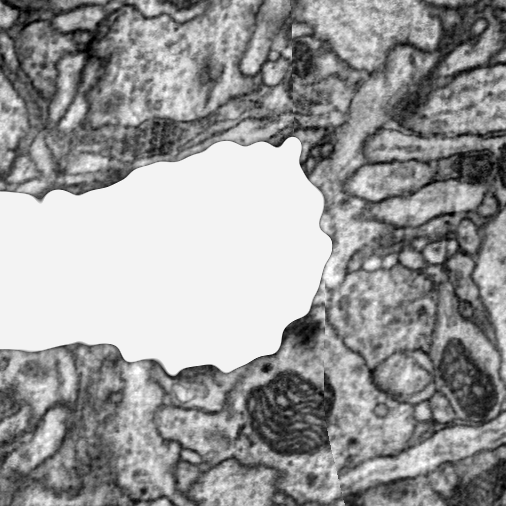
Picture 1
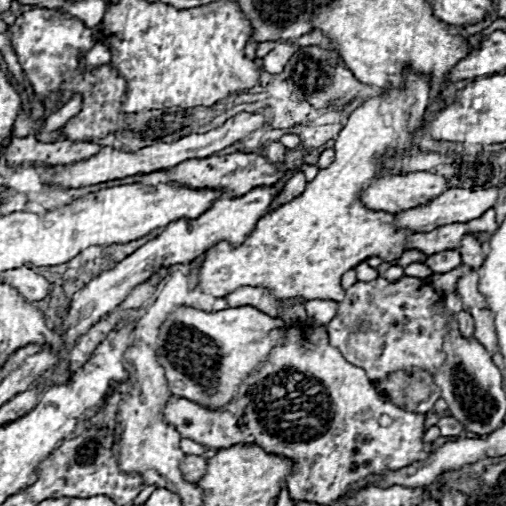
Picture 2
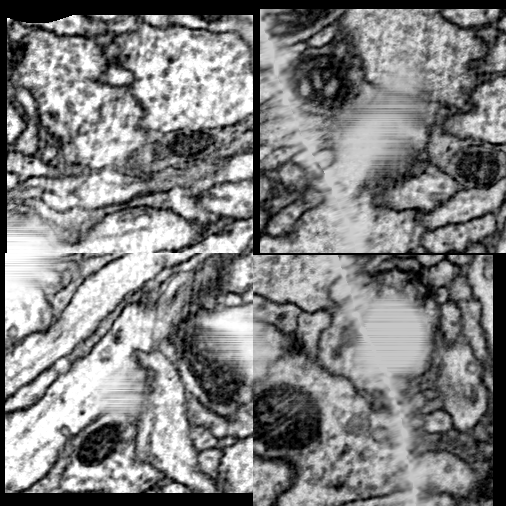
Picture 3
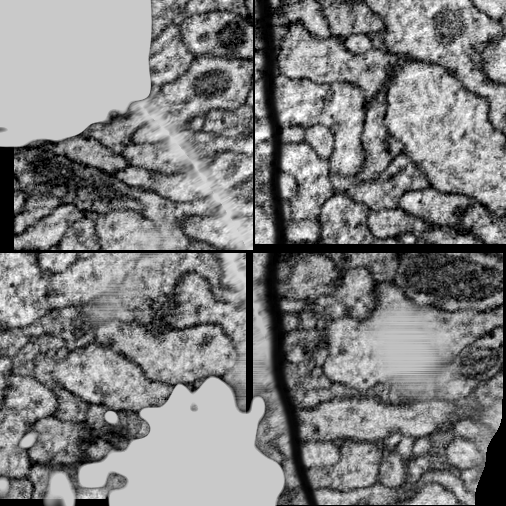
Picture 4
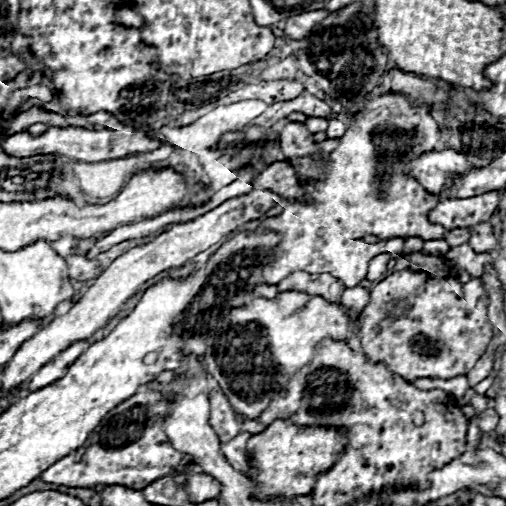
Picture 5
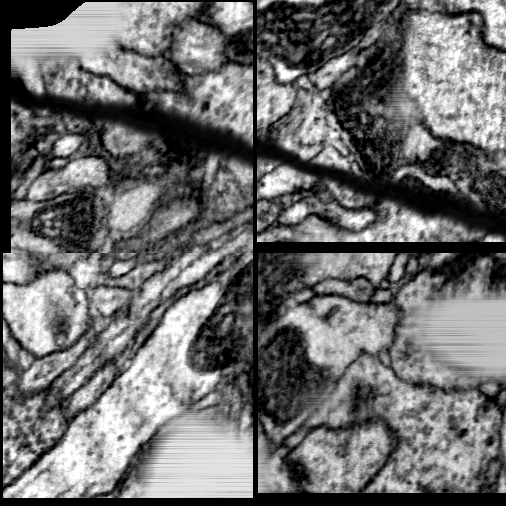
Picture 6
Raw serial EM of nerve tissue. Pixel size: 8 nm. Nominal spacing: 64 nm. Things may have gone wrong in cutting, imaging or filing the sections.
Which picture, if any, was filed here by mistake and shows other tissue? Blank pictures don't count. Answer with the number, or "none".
4

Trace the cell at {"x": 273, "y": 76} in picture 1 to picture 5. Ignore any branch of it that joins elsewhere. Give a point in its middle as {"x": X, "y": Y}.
{"x": 296, "y": 29}

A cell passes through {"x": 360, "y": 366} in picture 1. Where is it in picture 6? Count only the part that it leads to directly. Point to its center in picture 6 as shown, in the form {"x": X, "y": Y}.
{"x": 434, "y": 465}

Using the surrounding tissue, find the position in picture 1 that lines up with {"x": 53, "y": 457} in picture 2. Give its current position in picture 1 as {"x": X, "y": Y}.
{"x": 55, "y": 468}

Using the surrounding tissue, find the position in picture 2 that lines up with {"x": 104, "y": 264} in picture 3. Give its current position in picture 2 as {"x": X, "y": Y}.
{"x": 97, "y": 270}

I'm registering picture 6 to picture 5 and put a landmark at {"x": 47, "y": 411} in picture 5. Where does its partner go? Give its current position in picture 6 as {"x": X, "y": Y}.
{"x": 79, "y": 449}

